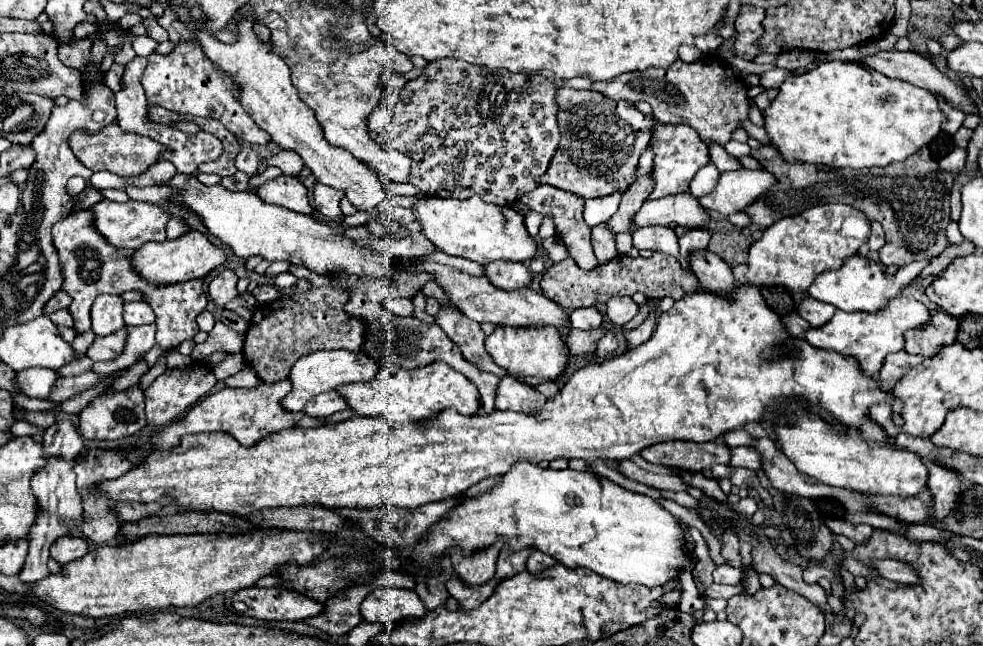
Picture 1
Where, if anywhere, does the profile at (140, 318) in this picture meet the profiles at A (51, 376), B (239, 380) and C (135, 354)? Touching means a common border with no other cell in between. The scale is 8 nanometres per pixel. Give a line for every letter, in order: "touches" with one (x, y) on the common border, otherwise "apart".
A: apart
B: apart
C: touches (140, 325)

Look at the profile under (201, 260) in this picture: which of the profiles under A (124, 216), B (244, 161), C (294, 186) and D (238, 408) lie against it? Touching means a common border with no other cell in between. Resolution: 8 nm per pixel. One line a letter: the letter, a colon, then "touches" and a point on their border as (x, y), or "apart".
A: touches (149, 241)
B: apart
C: apart
D: apart

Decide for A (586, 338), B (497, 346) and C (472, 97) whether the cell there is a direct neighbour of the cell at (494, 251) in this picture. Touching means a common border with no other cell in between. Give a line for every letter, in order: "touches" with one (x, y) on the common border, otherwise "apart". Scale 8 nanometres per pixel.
A: apart
B: apart
C: touches (471, 197)

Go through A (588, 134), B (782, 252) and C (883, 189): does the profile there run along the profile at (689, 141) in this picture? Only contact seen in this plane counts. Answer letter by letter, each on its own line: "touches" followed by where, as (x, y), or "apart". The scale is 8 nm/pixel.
A: touches (651, 133)
B: apart
C: apart

